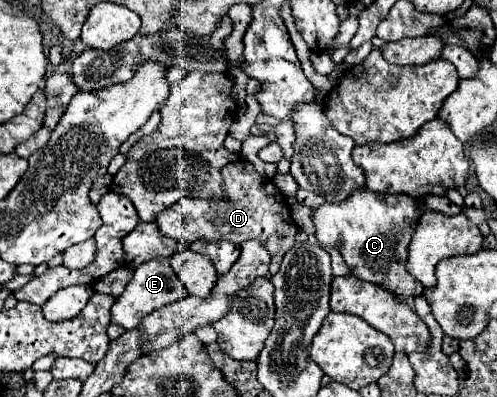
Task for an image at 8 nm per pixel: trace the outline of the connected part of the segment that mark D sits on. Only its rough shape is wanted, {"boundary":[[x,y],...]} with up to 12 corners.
{"boundary":[[248,160],[222,168],[224,200],[182,198],[156,218],[178,242],[258,240],[272,274],[298,226]]}

